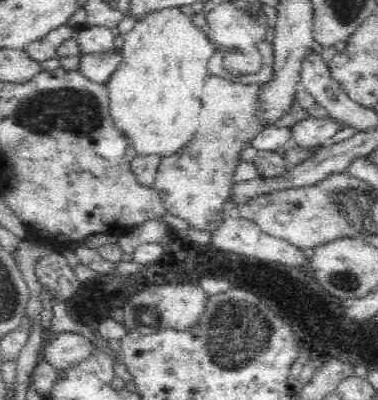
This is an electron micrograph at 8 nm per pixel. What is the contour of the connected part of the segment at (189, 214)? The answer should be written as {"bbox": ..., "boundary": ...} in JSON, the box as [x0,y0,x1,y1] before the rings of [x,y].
{"bbox":[152,75,266,231],"boundary":[[[209,75],[202,95],[202,108],[199,114],[199,125],[193,139],[181,148],[179,153],[165,155],[161,159],[161,165],[157,169],[155,183],[152,188],[159,192],[167,211],[175,217],[185,220],[189,226],[198,230],[213,231],[219,229],[227,215],[221,214],[225,201],[230,197],[231,177],[239,163],[242,151],[251,143],[253,139],[266,123],[260,121],[258,117],[258,95],[263,89],[263,84],[244,85],[236,82]]]}

